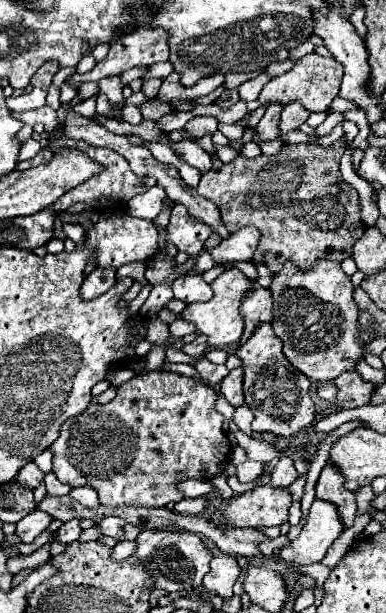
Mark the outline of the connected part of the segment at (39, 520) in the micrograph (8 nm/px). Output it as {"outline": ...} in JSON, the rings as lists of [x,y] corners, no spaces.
{"outline":[[[34,509],[30,515],[26,515],[20,523],[16,523],[16,535],[24,543],[32,543],[36,535],[40,535],[48,525],[52,517],[48,513],[42,513],[40,509]]]}

